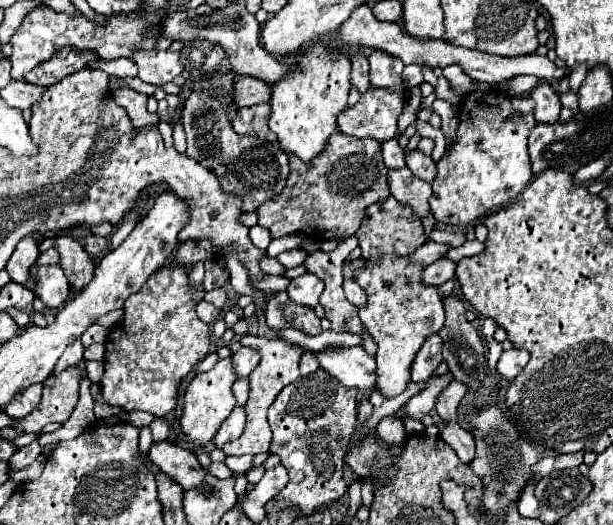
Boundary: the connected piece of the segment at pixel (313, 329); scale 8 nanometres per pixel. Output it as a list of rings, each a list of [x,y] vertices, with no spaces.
[[[285,291],[277,293],[273,297],[273,301],[269,301],[269,305],[265,309],[265,317],[267,317],[267,325],[273,331],[293,327],[293,329],[303,331],[305,335],[319,335],[321,333],[319,317],[315,315],[315,311],[311,307],[303,307],[303,305],[289,301]]]

